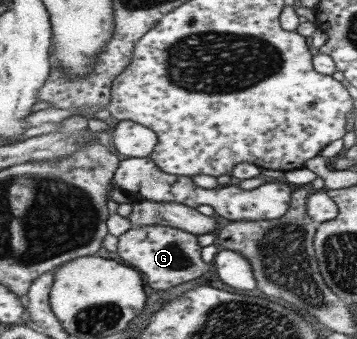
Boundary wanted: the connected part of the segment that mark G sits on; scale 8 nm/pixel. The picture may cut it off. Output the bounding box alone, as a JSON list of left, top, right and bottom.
[117,226,212,291]

